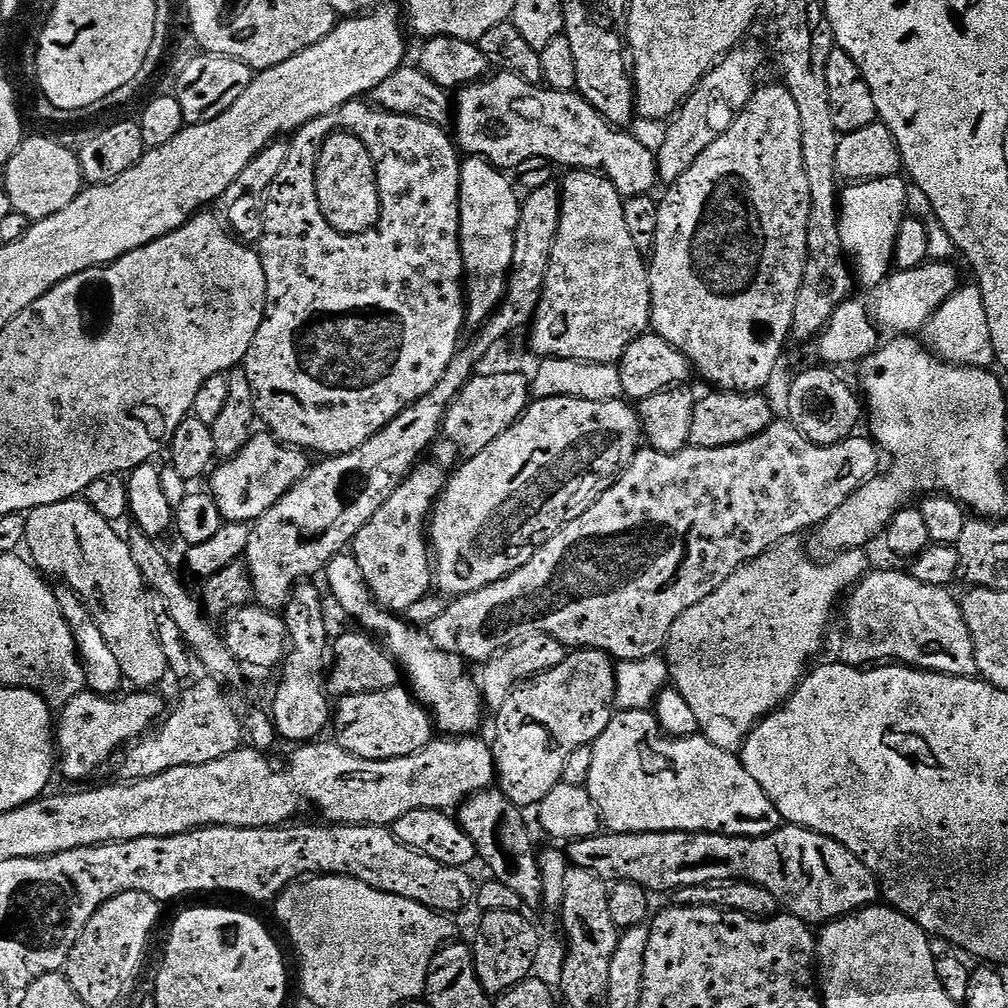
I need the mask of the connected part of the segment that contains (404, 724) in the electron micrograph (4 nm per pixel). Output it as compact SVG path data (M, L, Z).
M403 687L343 697L334 708L335 743L350 754L367 760L393 760L423 752L434 739L432 718L411 691Z

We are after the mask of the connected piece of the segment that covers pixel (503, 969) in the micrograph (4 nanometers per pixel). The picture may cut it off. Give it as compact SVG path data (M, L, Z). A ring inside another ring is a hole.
M518 912L483 913L484 921L480 924L472 956L476 959L478 982L482 982L489 997L499 998L533 975L532 967L540 952L540 936L526 917L527 915Z

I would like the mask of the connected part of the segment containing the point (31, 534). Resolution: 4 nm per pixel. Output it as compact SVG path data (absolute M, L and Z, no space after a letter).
M73 498L54 502L50 506L34 508L27 513L26 526L27 555L31 563L41 573L61 572L63 583L75 590L82 602L90 610L94 622L98 622L98 630L102 630L102 638L110 645L114 658L118 658L118 666L122 666L122 674L129 685L140 690L152 690L165 675L169 675L166 655L159 644L152 612L147 604L148 592L138 566L134 566L134 558L130 558L130 546L123 535L115 532L113 525L102 514L95 512L83 498Z

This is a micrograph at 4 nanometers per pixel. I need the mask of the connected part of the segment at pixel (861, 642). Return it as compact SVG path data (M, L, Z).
M871 571L851 589L847 597L848 637L844 640L845 650L852 656L861 652L868 662L895 662L910 668L919 668L921 672L936 672L940 676L975 677L977 671L974 642L964 621L963 607L958 603L957 597L955 600L950 593L948 588L926 586L926 582L918 582L907 571Z

